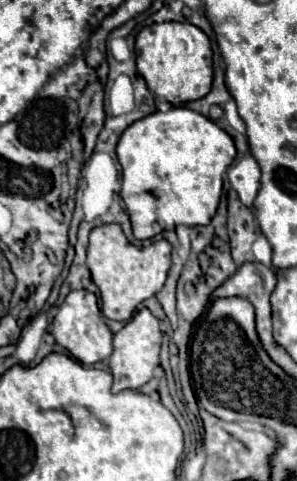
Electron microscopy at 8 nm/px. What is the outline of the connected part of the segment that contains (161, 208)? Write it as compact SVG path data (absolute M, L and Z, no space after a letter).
M170 108L168 112L154 112L130 124L120 136L116 156L124 172L120 196L126 202L126 212L130 216L134 236L138 240L148 240L164 230L174 230L180 224L184 226L210 224L220 202L224 174L228 166L234 162L236 148L234 140L206 116L188 108Z

